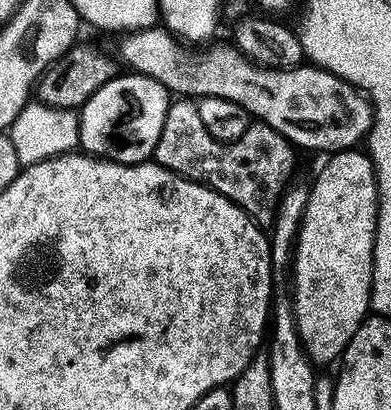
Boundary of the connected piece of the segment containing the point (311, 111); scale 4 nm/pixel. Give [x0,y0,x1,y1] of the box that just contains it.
[133,27,372,155]

